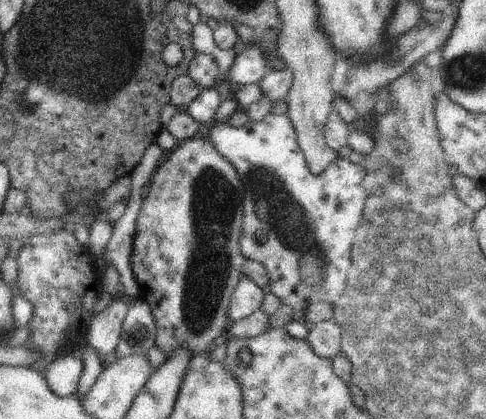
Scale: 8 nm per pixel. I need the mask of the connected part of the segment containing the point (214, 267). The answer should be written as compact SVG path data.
M202 133L175 146L150 180L150 192L136 221L131 263L138 281L138 295L149 306L155 320L153 344L160 348L165 360L183 347L191 351L192 357L210 351L214 340L227 331L231 296L246 260L239 241L244 195L235 167L218 154Z

